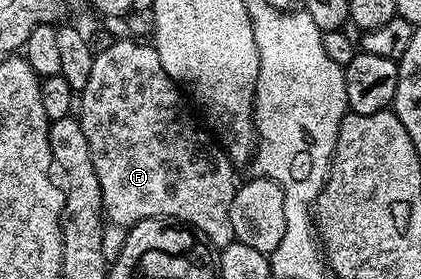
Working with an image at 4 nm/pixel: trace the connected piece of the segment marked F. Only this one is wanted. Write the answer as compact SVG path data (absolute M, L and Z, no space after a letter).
M124 39L109 45L105 50L98 52L91 63L91 79L87 79L87 87L79 93L79 120L83 127L83 135L87 135L87 147L91 147L91 163L95 163L95 175L99 175L99 187L103 191L103 203L101 204L104 216L110 222L132 227L139 224L143 219L152 217L167 217L185 222L193 228L203 231L208 237L209 244L214 247L230 245L235 240L231 227L231 203L237 194L238 182L233 181L235 166L229 160L229 154L214 138L210 130L203 127L202 122L195 116L194 110L185 106L186 98L177 82L172 81L163 71L163 63L159 63L159 55L152 44L141 39Z

